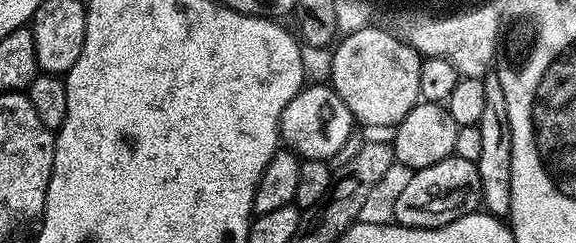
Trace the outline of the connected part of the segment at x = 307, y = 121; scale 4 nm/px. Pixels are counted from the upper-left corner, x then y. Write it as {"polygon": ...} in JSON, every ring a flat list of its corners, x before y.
{"polygon":[[309,83,297,92,287,107,283,107,280,124,280,140,298,157,307,161,329,161,336,158,337,152,350,142,349,136,353,133,355,119,347,103,339,99,332,87,325,83]]}

